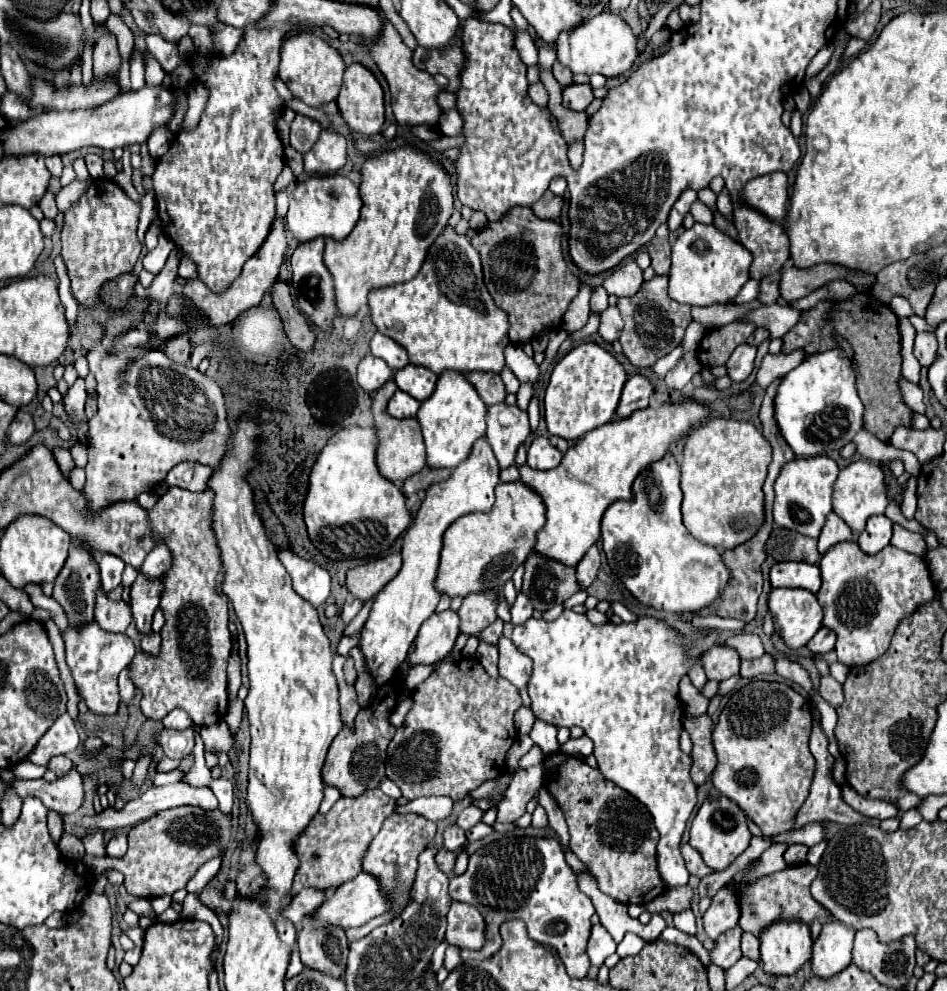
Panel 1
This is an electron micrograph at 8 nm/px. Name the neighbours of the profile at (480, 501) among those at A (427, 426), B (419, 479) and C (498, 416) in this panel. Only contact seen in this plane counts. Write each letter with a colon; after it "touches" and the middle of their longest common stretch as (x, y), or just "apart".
A: touches (469, 452)
B: touches (440, 481)
C: touches (493, 451)

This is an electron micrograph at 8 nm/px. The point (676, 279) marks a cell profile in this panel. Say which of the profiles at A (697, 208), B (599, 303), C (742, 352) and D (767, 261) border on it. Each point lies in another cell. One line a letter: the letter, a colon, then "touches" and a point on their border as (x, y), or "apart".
A: touches (703, 223)
B: apart
C: apart
D: touches (749, 253)

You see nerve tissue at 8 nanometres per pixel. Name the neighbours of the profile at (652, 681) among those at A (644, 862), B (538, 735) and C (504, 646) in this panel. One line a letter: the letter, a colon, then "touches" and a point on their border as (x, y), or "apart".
A: touches (649, 813)
B: touches (547, 722)
C: touches (525, 655)

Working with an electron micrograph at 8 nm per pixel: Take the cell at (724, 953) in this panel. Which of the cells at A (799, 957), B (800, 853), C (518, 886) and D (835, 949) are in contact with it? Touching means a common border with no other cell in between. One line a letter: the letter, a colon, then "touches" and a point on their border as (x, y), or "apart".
A: apart
B: apart
C: apart
D: apart

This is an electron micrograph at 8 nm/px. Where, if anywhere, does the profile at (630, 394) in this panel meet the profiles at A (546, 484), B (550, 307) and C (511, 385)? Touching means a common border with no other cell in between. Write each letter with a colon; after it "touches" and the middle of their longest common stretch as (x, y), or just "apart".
A: touches (632, 413)
B: apart
C: apart

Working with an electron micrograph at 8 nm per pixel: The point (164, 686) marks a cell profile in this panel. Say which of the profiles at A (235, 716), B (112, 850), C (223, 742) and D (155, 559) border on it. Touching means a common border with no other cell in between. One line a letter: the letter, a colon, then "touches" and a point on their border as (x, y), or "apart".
A: touches (226, 709)
B: apart
C: touches (213, 723)
D: touches (170, 556)

